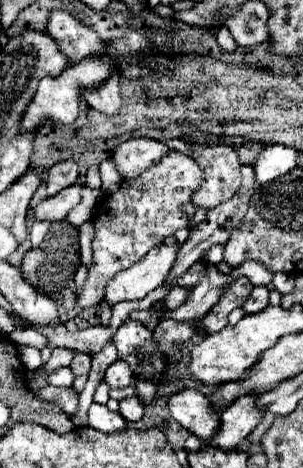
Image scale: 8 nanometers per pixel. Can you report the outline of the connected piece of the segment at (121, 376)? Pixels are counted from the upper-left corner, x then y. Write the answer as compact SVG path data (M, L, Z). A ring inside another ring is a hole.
M117 359L115 365L109 365L109 369L105 371L105 383L111 389L119 389L119 387L129 387L133 383L133 371L129 369L127 361Z

